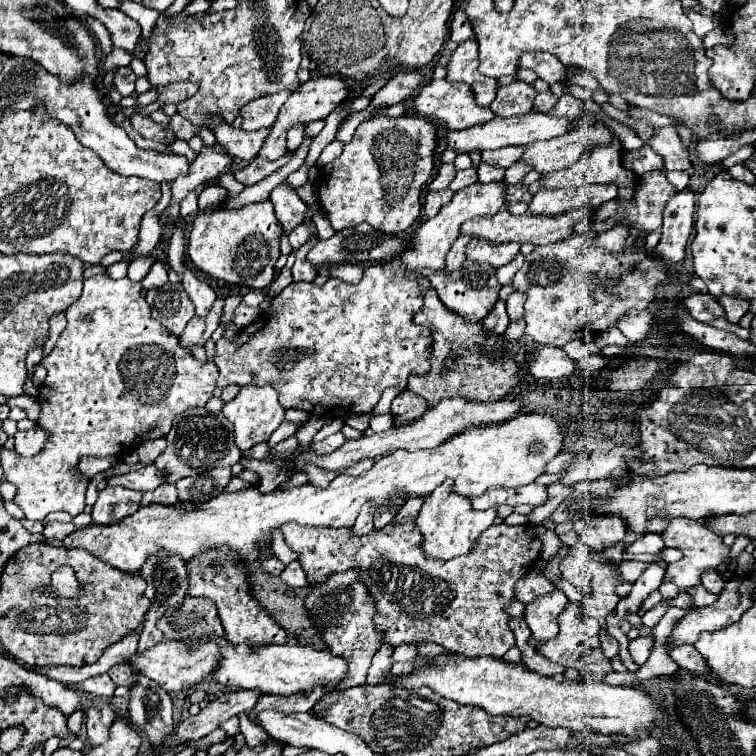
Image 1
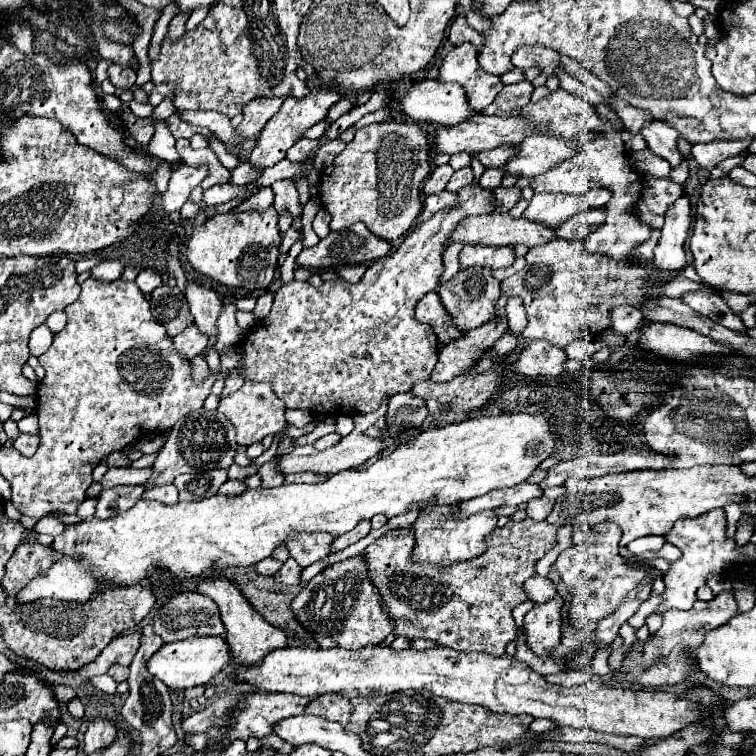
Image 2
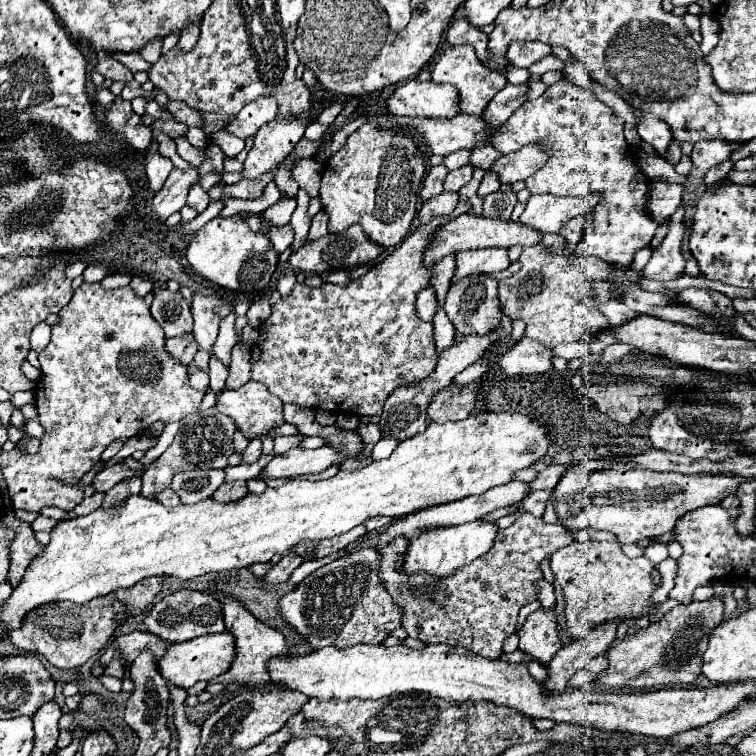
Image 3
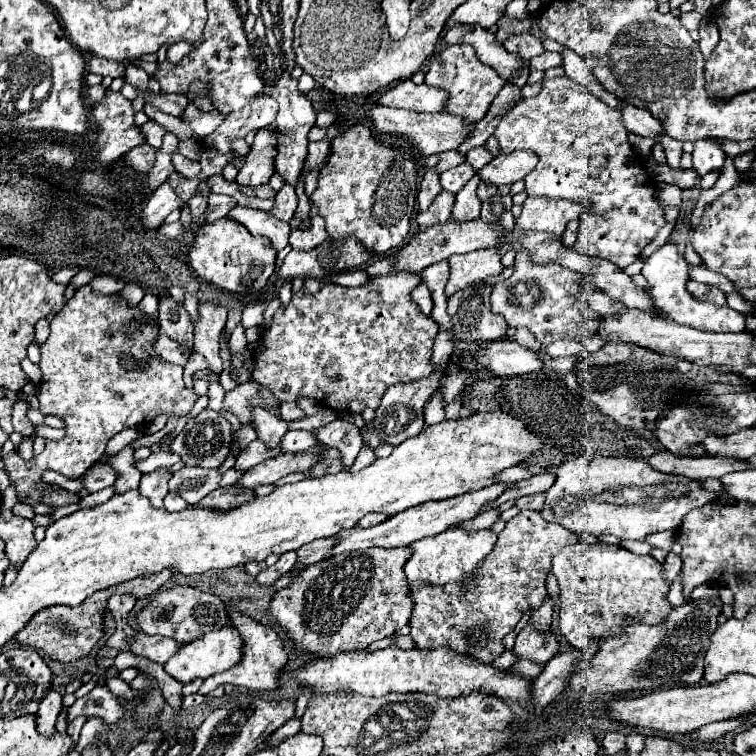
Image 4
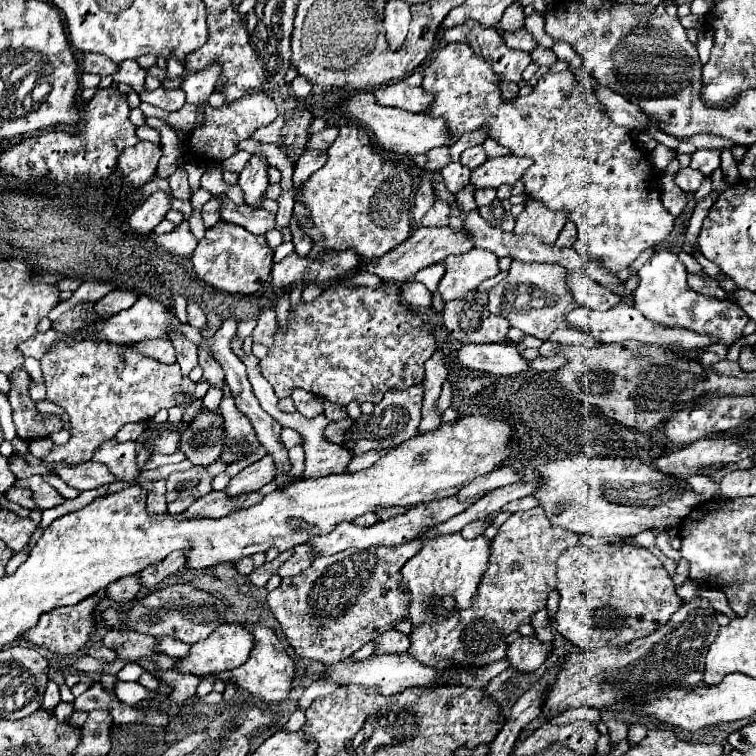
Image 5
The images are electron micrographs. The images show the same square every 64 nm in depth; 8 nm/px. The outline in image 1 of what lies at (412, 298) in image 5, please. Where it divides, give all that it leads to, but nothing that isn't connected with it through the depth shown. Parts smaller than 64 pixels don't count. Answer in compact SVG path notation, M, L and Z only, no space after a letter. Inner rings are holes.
M430 288L424 294L424 306L422 310L418 310L416 314L416 322L422 326L428 326L432 330L432 370L430 374L416 378L412 376L408 380L408 390L422 396L426 402L430 402L430 406L436 406L442 398L448 396L456 396L460 392L462 398L466 400L480 400L480 402L492 402L492 400L500 400L504 398L510 388L514 388L518 384L518 370L526 370L536 348L524 344L522 340L506 344L504 336L492 336L492 334L482 334L482 324L478 322L466 322L462 316L450 312L438 298L436 290ZM452 356L454 358L454 366L450 366L450 372L446 374L446 378L440 376L442 368L444 368L444 360ZM440 380L440 382L438 382ZM474 380L480 380L480 384L476 384Z

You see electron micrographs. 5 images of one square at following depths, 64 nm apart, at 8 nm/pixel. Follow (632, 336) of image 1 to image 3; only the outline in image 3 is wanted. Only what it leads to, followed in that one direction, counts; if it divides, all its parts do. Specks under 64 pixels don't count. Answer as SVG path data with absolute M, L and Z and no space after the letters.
M608 300L606 304L598 304L598 306L600 306L600 312L610 320L610 324L622 324L624 320L638 314L628 306L624 306L620 300Z

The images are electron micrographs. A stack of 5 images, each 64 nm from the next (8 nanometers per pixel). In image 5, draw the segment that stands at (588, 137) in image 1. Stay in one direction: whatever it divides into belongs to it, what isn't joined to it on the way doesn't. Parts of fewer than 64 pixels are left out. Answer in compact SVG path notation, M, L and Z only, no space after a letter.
M504 156L504 158L488 158L482 166L472 170L470 184L474 190L482 188L498 188L500 184L516 184L526 168L532 164L530 158Z

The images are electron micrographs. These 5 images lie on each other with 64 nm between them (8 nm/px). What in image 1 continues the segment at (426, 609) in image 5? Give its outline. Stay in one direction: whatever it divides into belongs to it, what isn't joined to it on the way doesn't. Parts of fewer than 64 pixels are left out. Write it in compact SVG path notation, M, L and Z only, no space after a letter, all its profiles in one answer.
M444 482L438 486L422 504L422 510L416 518L416 526L422 532L422 550L426 556L436 558L436 560L450 560L456 556L466 556L470 550L474 550L474 544L478 536L494 524L496 510L484 510L484 512L474 512L470 508L470 498L462 498L450 490L452 482Z

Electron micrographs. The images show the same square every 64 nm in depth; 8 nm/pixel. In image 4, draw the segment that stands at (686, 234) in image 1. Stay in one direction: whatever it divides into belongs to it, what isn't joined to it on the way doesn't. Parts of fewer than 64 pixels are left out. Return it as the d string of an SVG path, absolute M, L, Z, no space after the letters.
M668 240L662 248L658 248L642 268L642 276L648 282L648 288L644 290L650 300L652 300L652 310L650 314L660 316L660 318L670 318L678 324L686 324L690 328L698 328L702 332L742 332L746 314L736 312L730 306L714 306L712 302L704 302L698 298L692 298L686 290L688 282L688 270L686 270L686 260L684 256L678 254L676 244Z

